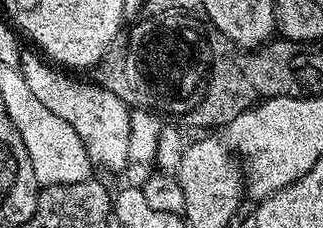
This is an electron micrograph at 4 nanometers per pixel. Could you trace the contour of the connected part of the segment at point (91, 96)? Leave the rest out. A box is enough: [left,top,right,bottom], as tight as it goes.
[18,48,131,172]

